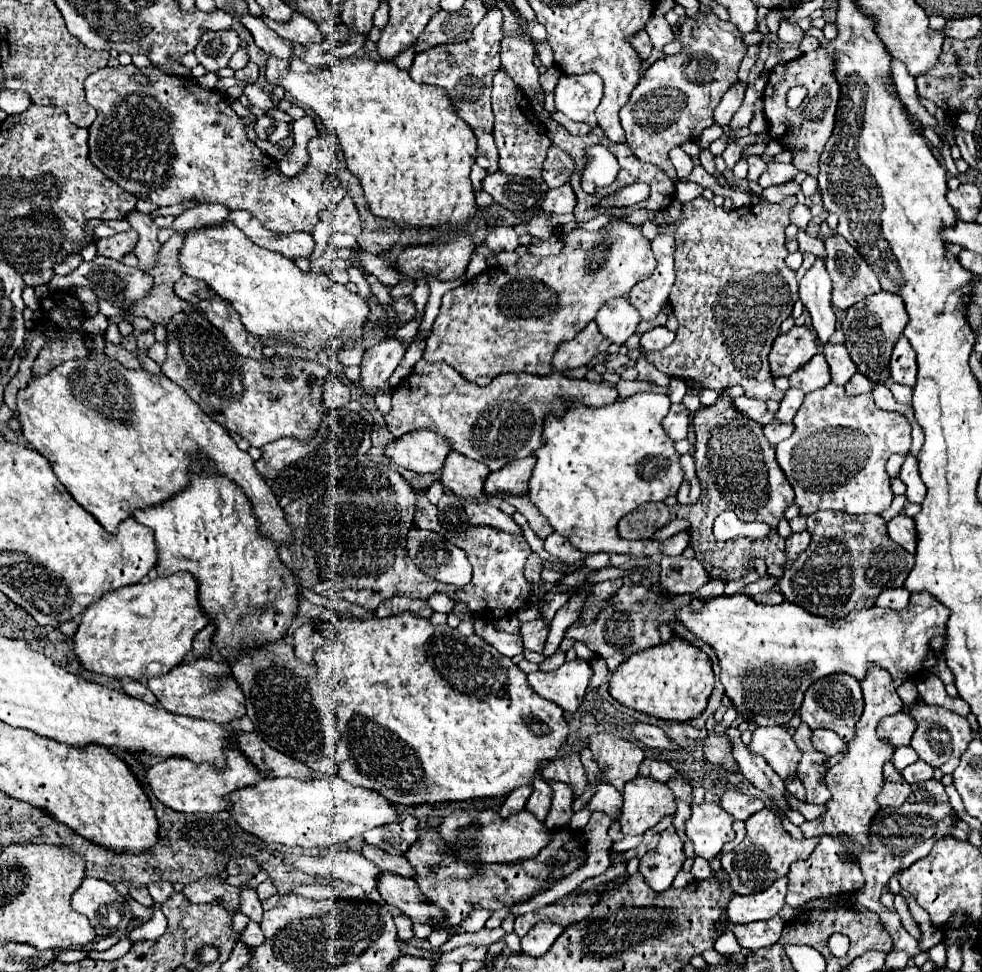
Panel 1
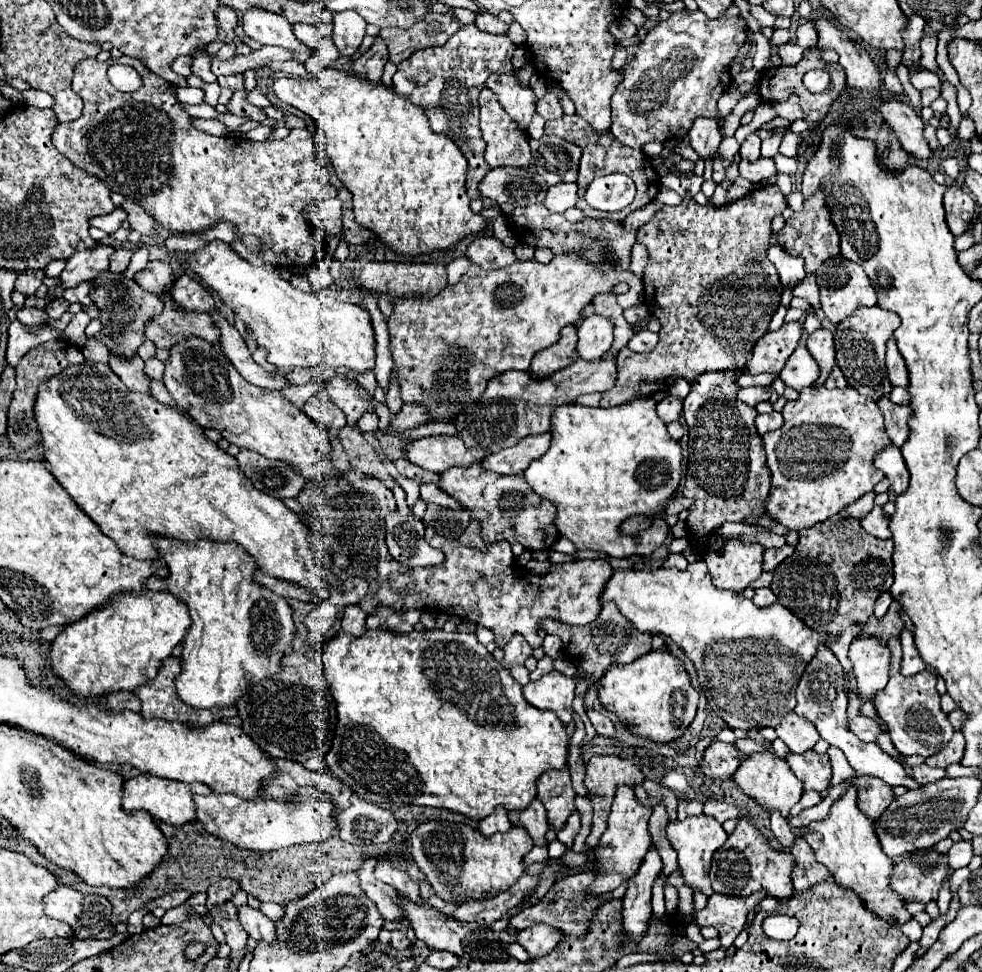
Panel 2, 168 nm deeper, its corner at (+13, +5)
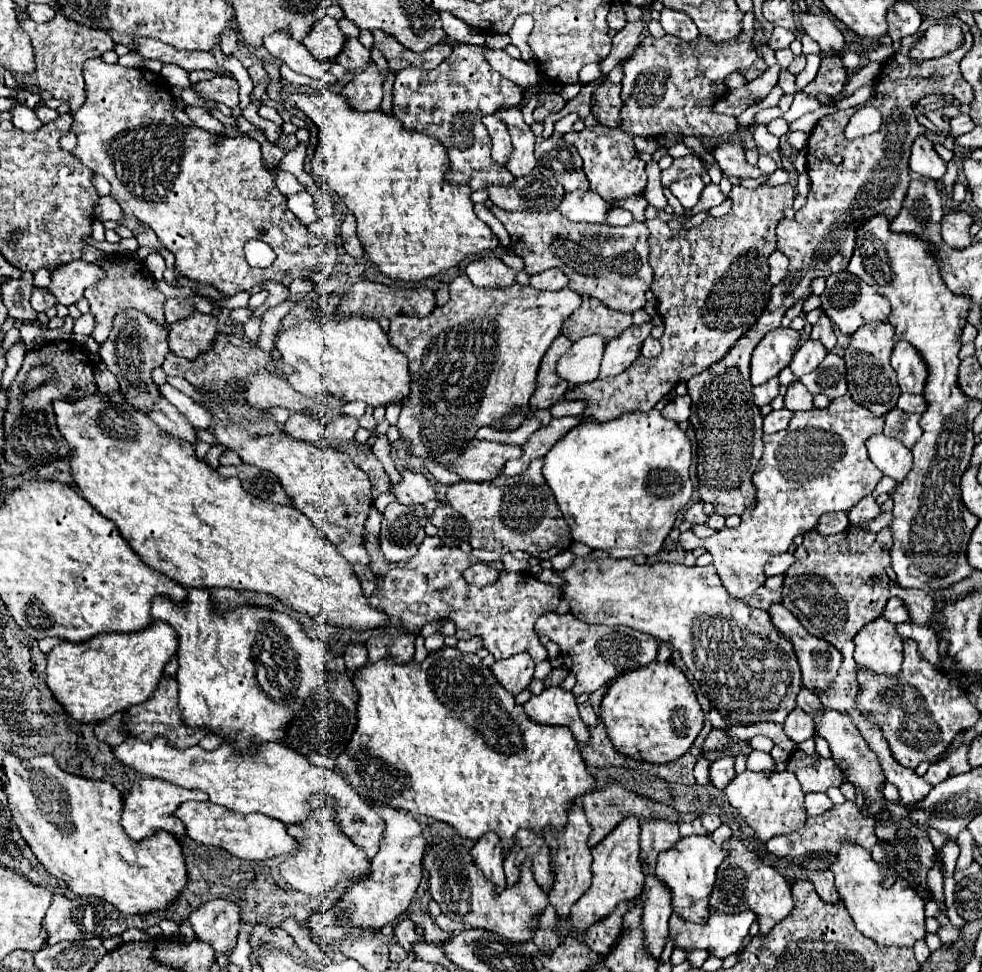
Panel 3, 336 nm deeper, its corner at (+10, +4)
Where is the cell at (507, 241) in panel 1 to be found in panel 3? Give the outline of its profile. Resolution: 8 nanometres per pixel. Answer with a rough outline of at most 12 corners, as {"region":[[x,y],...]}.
{"region":[[482,258],[464,270],[478,288],[512,286],[516,272],[500,258]]}

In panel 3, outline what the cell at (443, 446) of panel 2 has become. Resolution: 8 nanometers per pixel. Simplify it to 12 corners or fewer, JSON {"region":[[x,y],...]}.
{"region":[[472,440],[452,464],[462,480],[490,482],[506,460],[514,444]]}

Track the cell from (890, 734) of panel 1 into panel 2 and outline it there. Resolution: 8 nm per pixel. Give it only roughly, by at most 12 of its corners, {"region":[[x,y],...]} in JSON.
{"region":[[869,717],[849,721],[849,729],[863,741],[879,737],[879,725]]}

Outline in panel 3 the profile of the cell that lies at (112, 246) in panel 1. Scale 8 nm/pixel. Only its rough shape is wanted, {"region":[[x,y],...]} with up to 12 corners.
{"region":[[82,260],[52,270],[50,294],[76,304],[84,290],[104,278],[98,264]]}

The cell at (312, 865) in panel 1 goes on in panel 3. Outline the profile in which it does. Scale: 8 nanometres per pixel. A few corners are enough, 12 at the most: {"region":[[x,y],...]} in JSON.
{"region":[[408,918],[396,924],[398,944],[408,954],[414,942],[426,942]]}

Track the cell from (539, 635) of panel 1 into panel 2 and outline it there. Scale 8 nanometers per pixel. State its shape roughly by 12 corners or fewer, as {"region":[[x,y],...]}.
{"region":[[519,635],[503,647],[501,665],[523,665],[533,647]]}

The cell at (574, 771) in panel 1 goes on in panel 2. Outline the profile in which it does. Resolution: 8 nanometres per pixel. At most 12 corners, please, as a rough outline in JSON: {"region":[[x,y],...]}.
{"region":[[549,769],[537,781],[553,829],[575,811],[577,793],[567,769]]}

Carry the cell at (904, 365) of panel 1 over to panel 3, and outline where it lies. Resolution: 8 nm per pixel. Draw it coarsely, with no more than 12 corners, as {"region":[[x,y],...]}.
{"region":[[898,342],[892,368],[898,386],[922,394],[926,362],[908,342]]}

